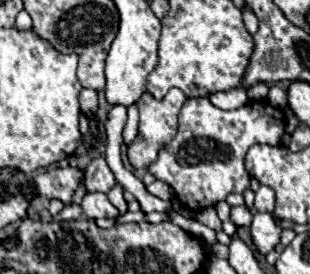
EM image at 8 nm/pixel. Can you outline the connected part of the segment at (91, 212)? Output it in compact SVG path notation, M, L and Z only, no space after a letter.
M94 192L94 194L86 194L82 200L82 210L86 216L90 218L116 218L120 212L108 202L106 194L102 192Z

